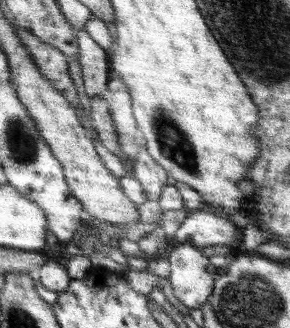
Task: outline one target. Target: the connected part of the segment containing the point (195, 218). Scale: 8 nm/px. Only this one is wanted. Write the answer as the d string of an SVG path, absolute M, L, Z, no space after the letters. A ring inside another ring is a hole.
M207 208L190 212L174 237L180 244L189 243L204 250L227 243L233 243L239 249L241 244L241 231L234 223Z

